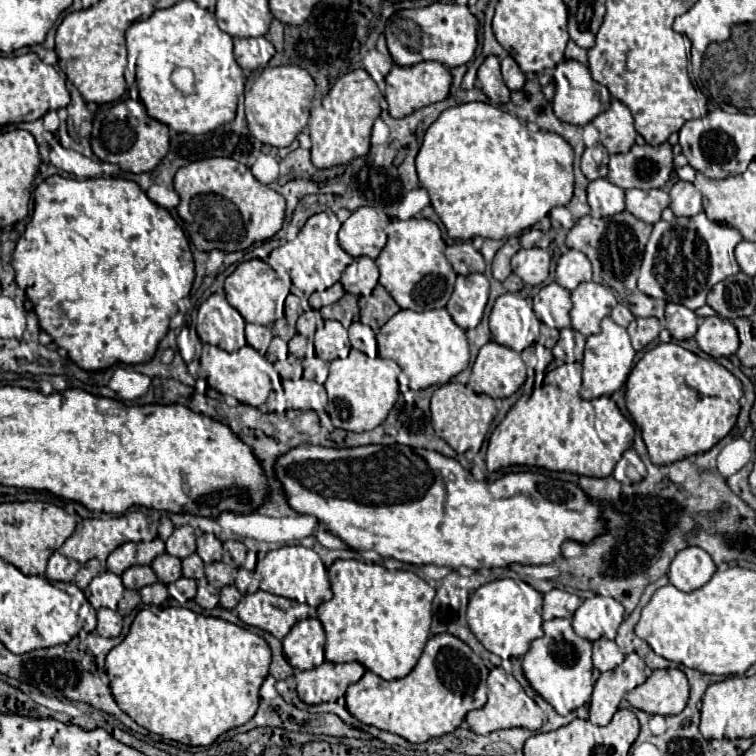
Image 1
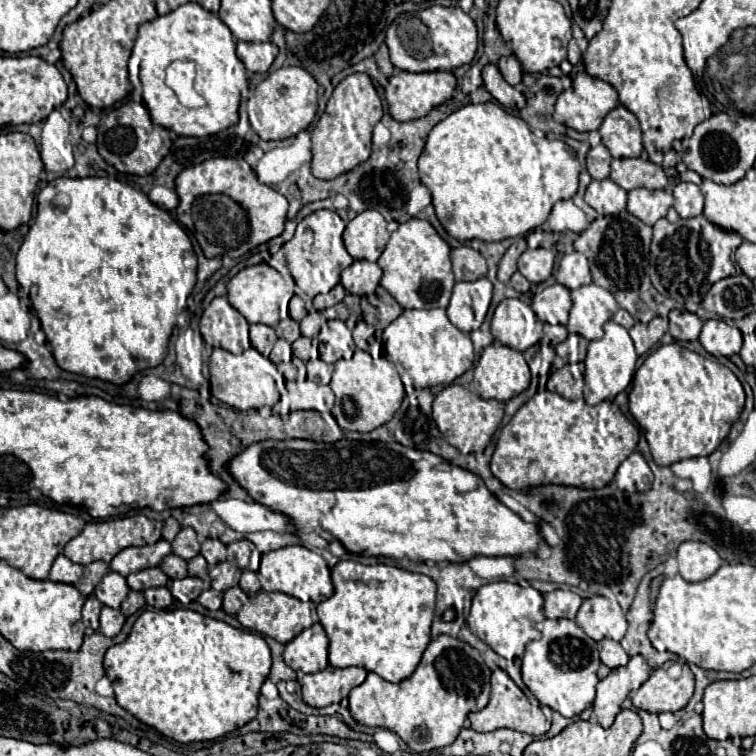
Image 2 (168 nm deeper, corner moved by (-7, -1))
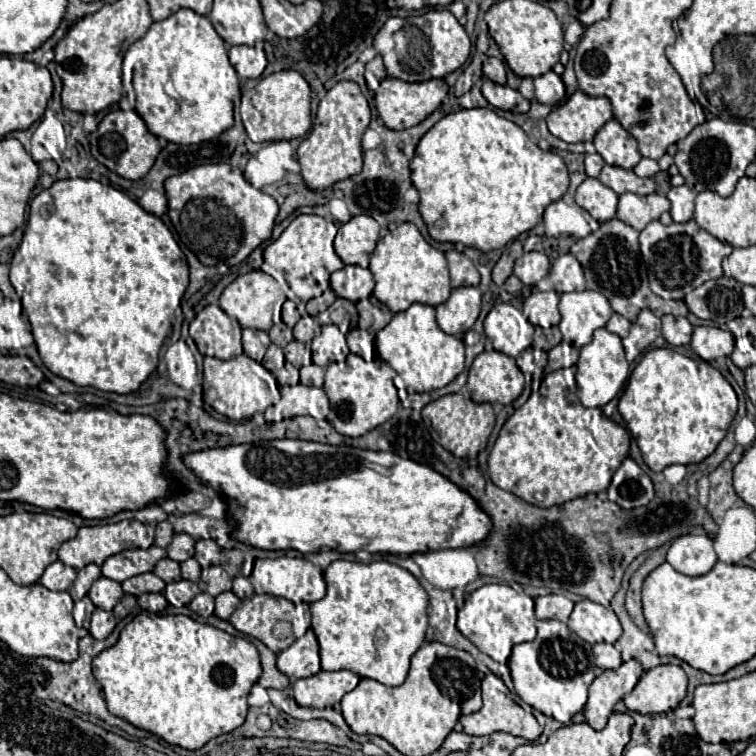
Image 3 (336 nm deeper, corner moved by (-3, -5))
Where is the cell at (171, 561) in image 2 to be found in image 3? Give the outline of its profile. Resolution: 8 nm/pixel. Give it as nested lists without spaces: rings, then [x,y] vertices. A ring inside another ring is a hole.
[[[169,557],[161,559],[161,561],[155,565],[153,573],[157,573],[165,583],[169,583],[169,581],[179,581],[179,579],[181,579],[179,563],[173,561],[173,559],[169,559]]]

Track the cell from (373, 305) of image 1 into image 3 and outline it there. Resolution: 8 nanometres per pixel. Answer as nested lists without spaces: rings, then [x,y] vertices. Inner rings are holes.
[[[367,297],[363,301],[357,303],[357,311],[359,311],[359,327],[367,329],[369,333],[379,333],[393,317],[393,313],[389,311],[387,305],[383,305],[377,297]]]

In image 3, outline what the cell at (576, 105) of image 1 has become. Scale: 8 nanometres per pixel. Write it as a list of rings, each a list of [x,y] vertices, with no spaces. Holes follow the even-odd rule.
[[[575,91],[565,103],[549,113],[549,131],[565,143],[593,141],[595,133],[613,117],[613,107],[607,97],[591,97]]]

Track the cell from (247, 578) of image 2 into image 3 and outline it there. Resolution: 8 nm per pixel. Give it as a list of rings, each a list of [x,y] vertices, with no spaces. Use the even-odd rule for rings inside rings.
[[[239,575],[233,579],[233,593],[239,597],[239,599],[249,599],[253,595],[253,585],[249,583],[247,577]]]

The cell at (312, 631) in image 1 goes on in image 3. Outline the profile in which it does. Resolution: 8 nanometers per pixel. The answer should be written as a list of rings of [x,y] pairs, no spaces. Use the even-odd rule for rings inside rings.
[[[311,629],[303,637],[299,637],[291,647],[277,655],[277,669],[291,679],[311,677],[321,671],[319,643]]]

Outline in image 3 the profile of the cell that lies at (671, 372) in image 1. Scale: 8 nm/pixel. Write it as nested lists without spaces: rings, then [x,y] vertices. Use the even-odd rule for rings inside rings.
[[[663,347],[647,351],[639,365],[633,369],[629,383],[619,399],[619,413],[625,419],[631,435],[635,437],[643,461],[649,465],[649,469],[663,471],[665,467],[675,463],[701,463],[715,451],[737,413],[737,395],[729,381],[708,362],[689,359],[673,349]]]

